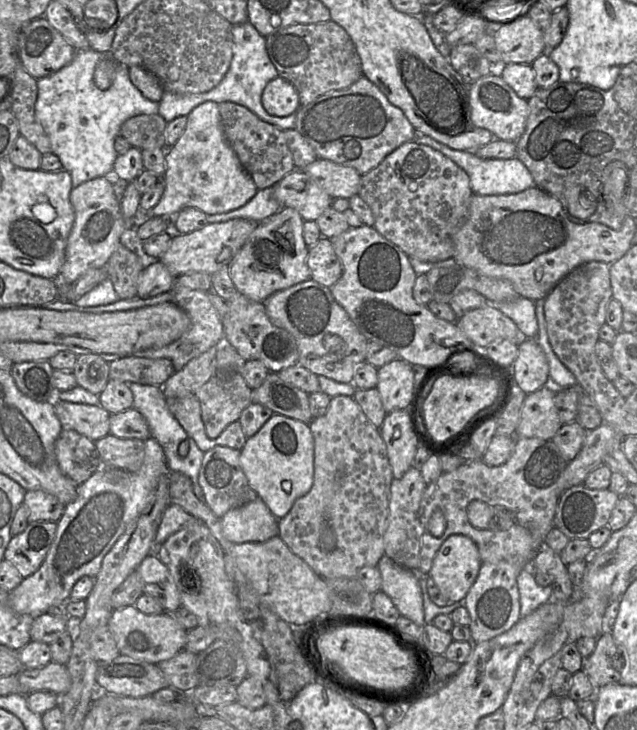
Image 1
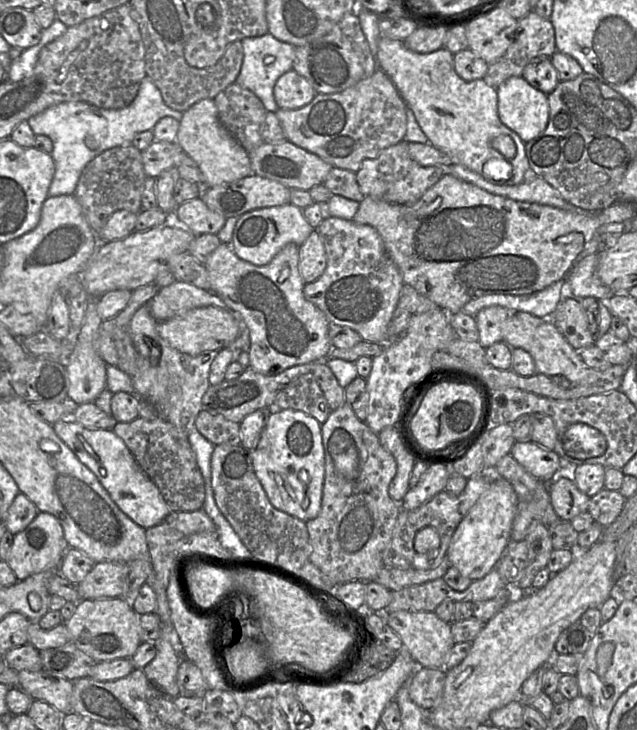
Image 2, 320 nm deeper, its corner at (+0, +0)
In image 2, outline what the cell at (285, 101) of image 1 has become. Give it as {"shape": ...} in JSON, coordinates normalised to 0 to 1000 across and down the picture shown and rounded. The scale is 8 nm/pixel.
{"shape":[[[462,96],[441,103],[429,121],[436,149],[463,151],[485,142],[496,126],[487,112]]]}

